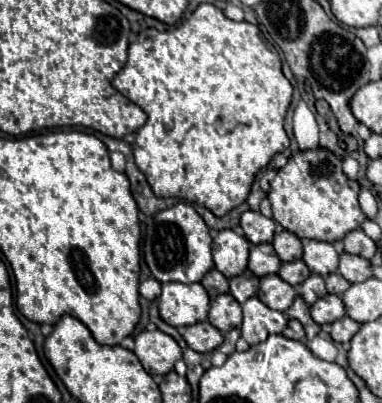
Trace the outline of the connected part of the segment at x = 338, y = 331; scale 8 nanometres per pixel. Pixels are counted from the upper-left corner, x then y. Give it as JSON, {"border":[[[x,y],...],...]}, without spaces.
{"border":[[[341,317],[341,319],[337,319],[337,321],[333,321],[331,323],[331,337],[337,341],[337,343],[347,343],[347,341],[351,341],[351,337],[359,331],[359,323],[357,321],[353,321],[351,317]]]}

